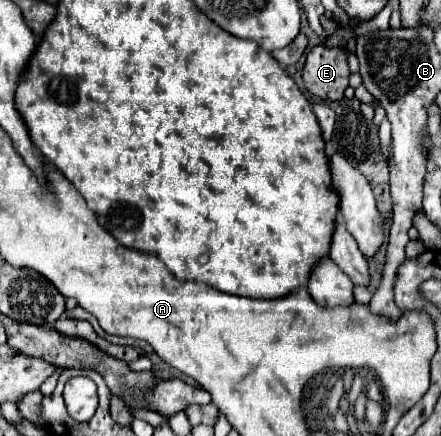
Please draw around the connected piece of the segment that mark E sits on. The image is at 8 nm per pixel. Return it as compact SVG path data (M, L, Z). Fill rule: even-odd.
M314 47L306 57L304 85L312 97L324 103L336 103L348 87L348 63L342 47Z

